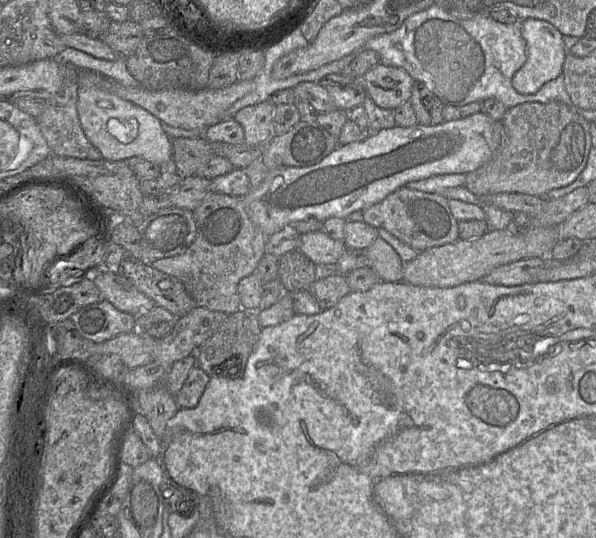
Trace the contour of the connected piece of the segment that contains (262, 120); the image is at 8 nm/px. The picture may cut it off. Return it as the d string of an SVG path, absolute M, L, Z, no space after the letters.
M263 101L246 106L235 114L234 119L244 130L246 146L263 146L271 138L271 122L275 107L272 102Z

